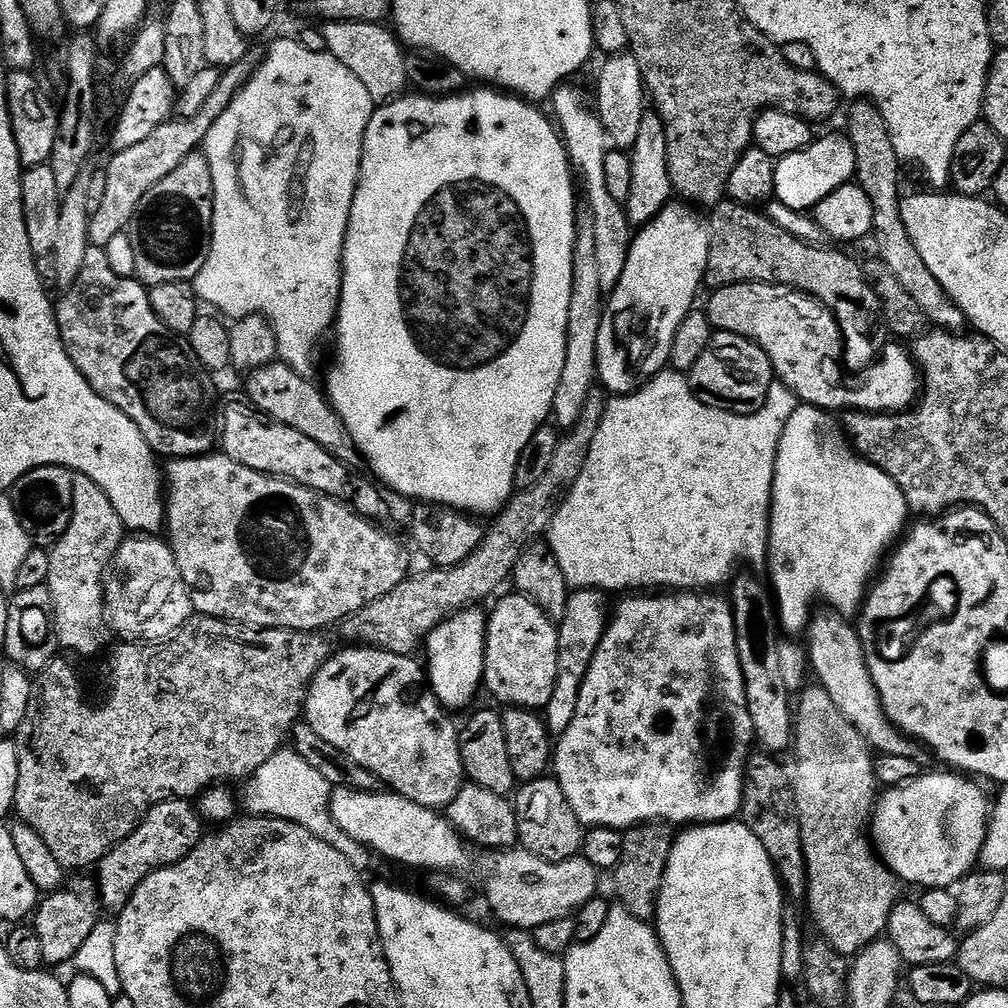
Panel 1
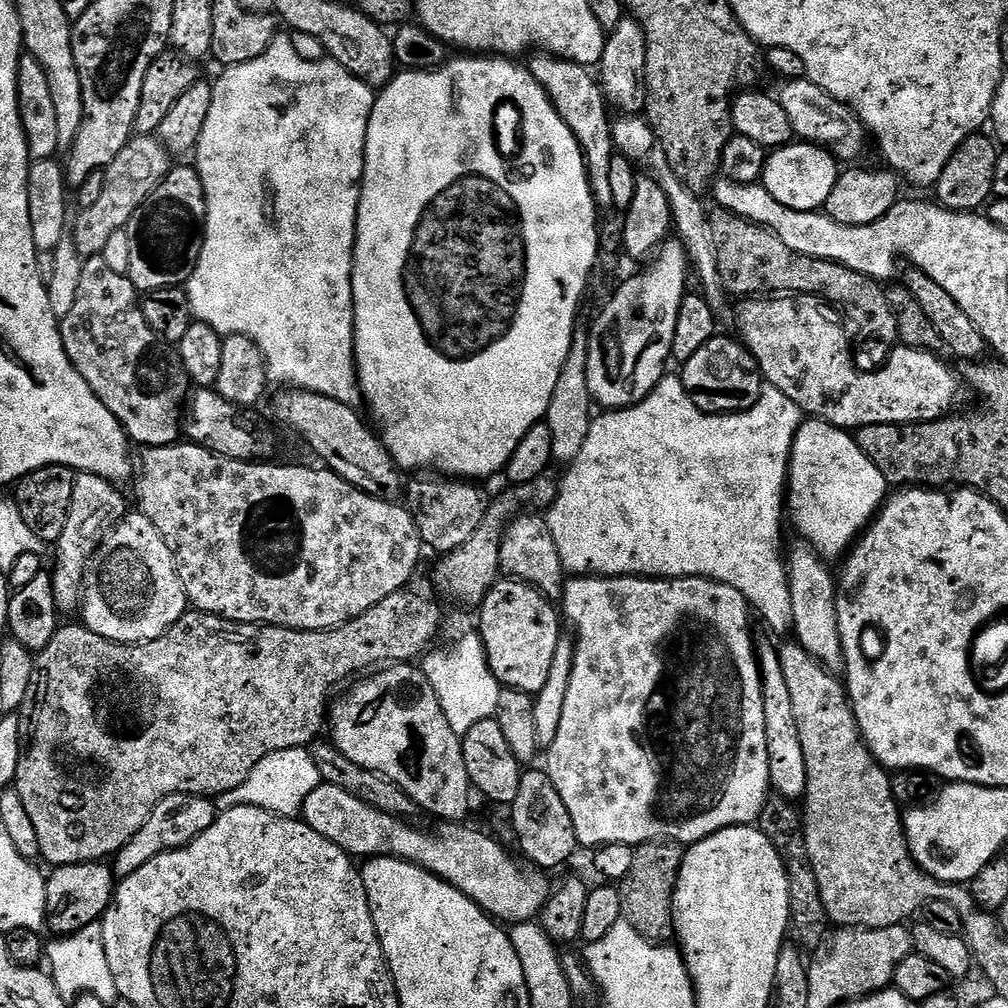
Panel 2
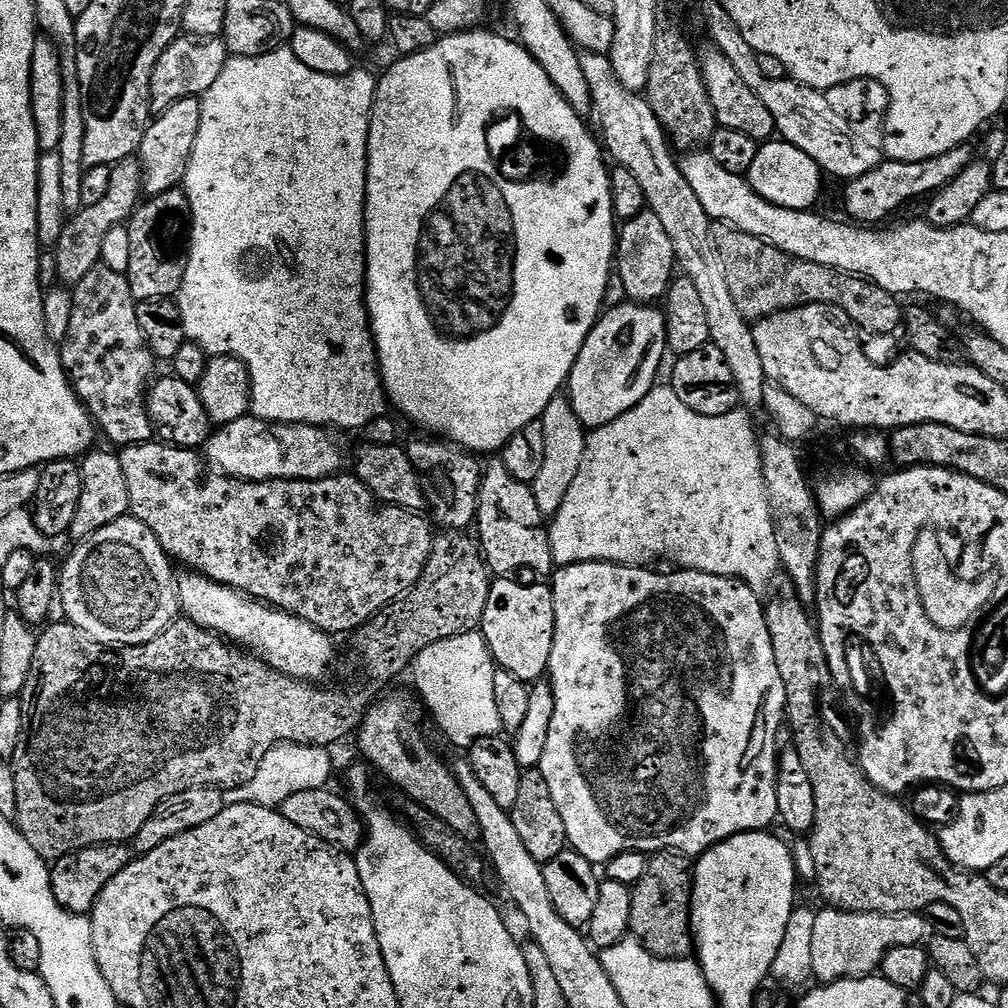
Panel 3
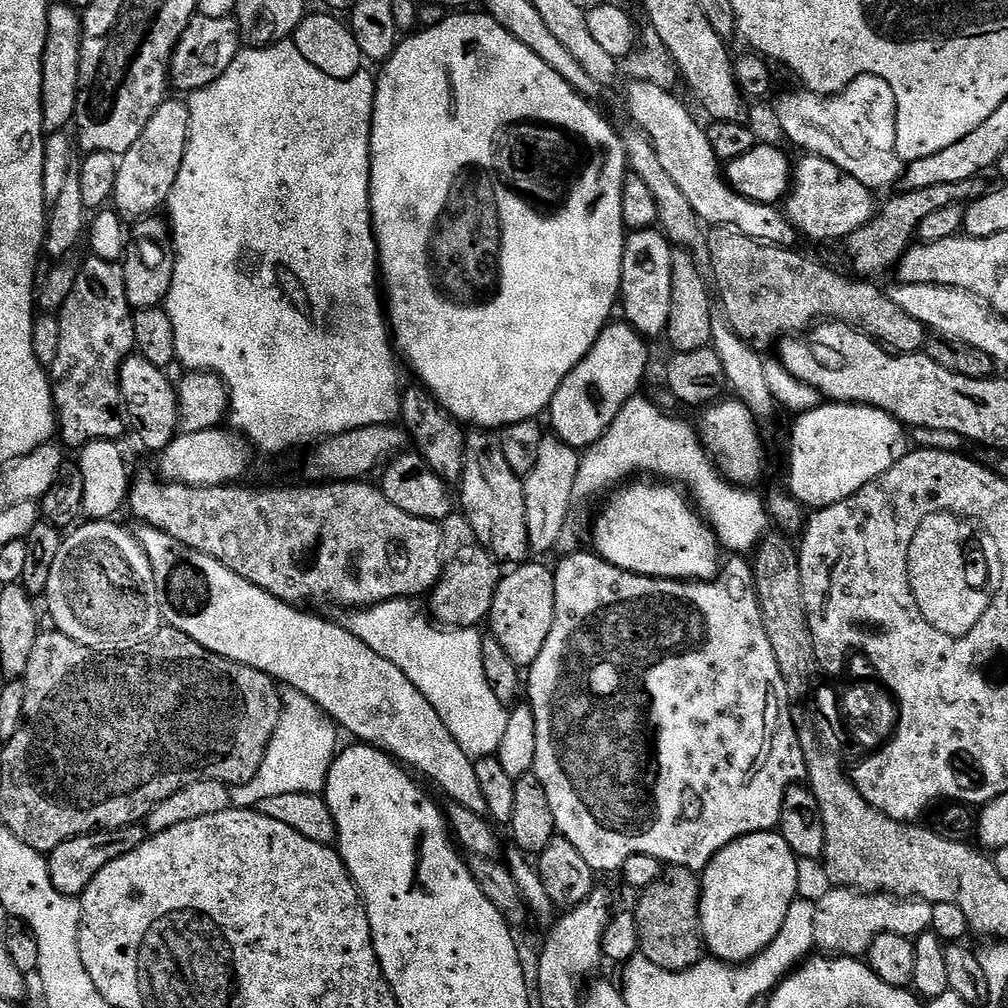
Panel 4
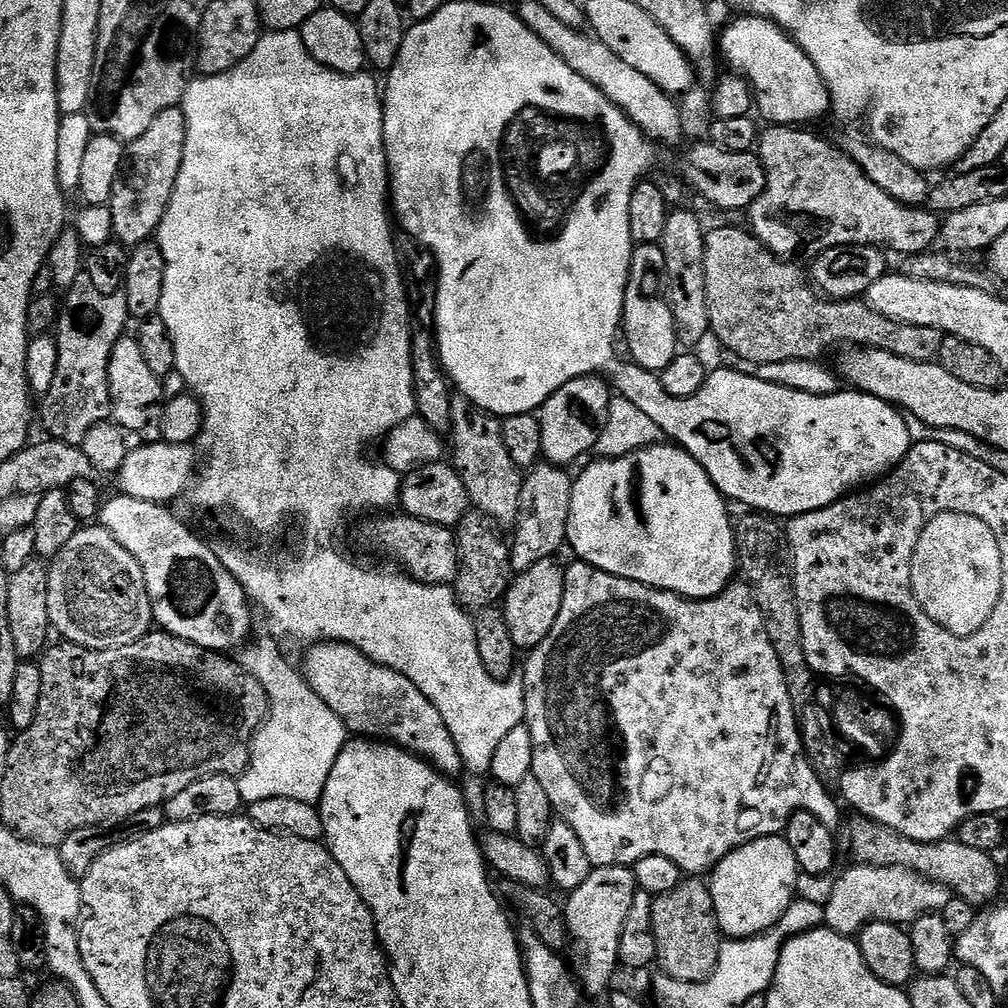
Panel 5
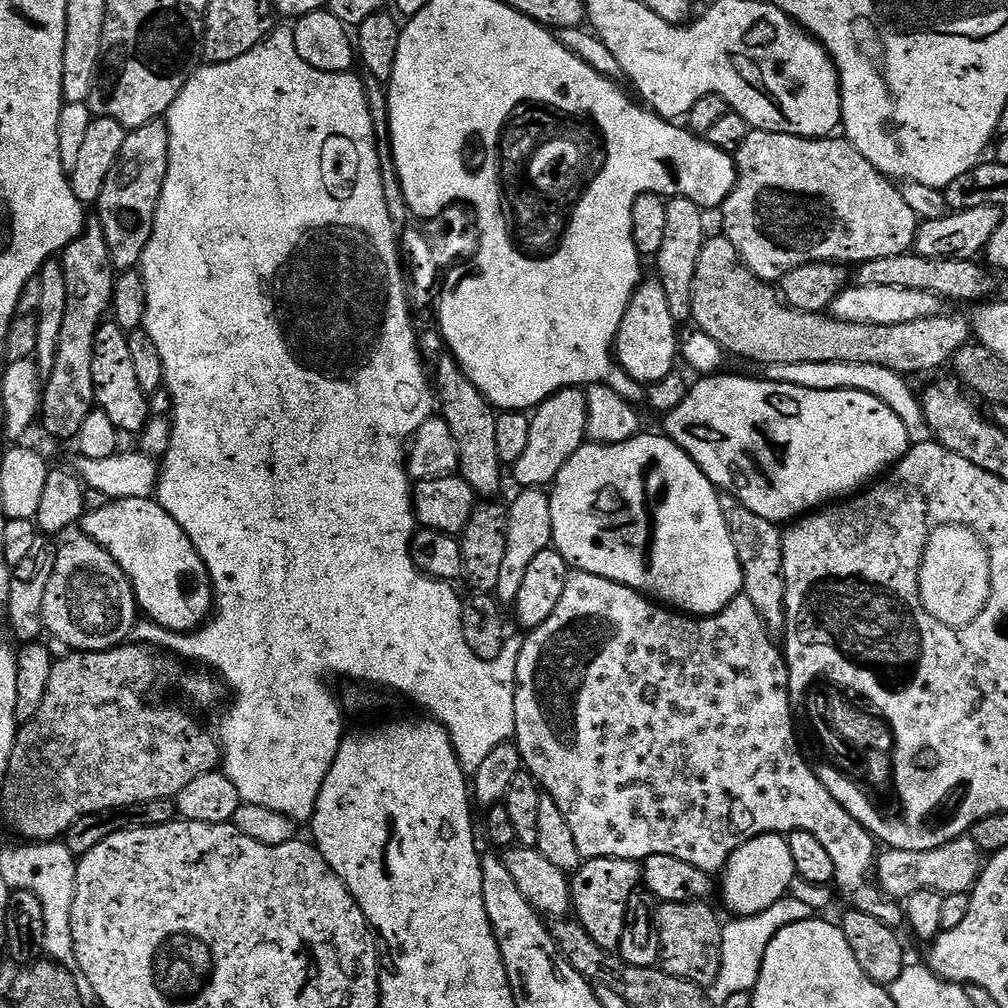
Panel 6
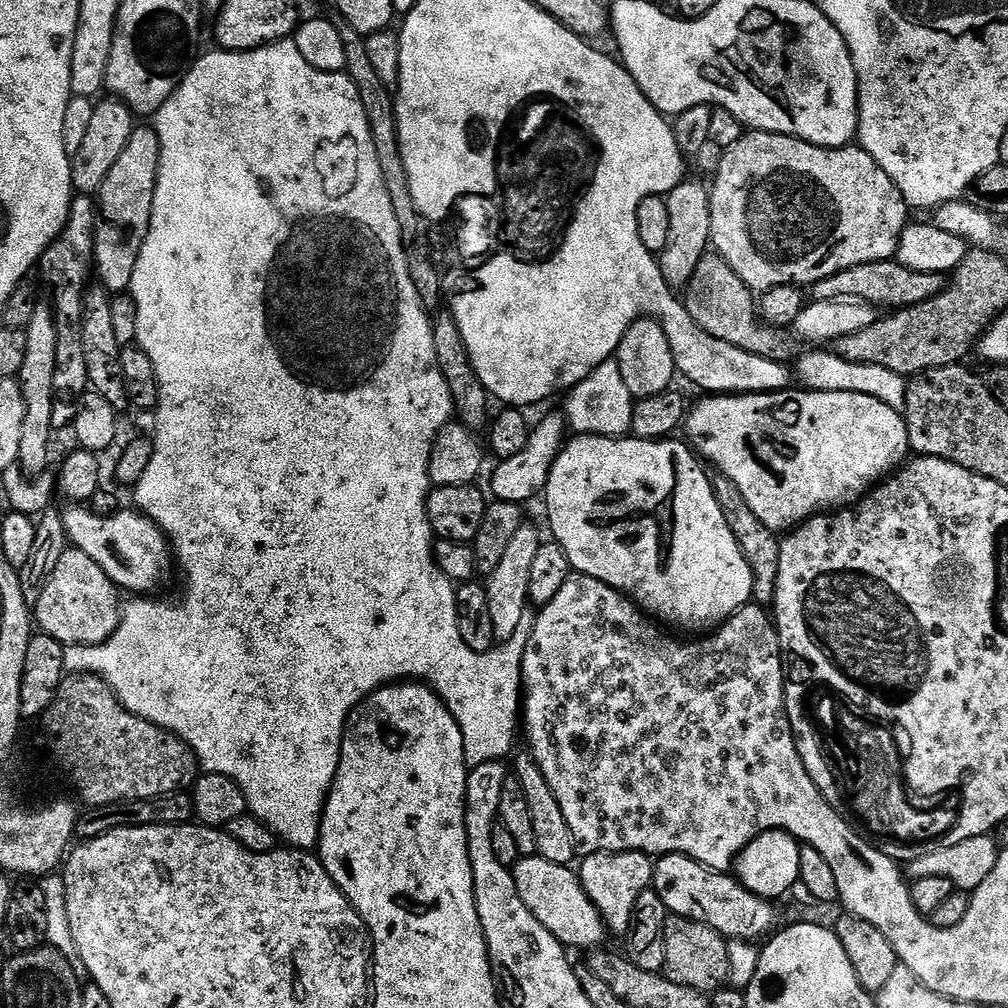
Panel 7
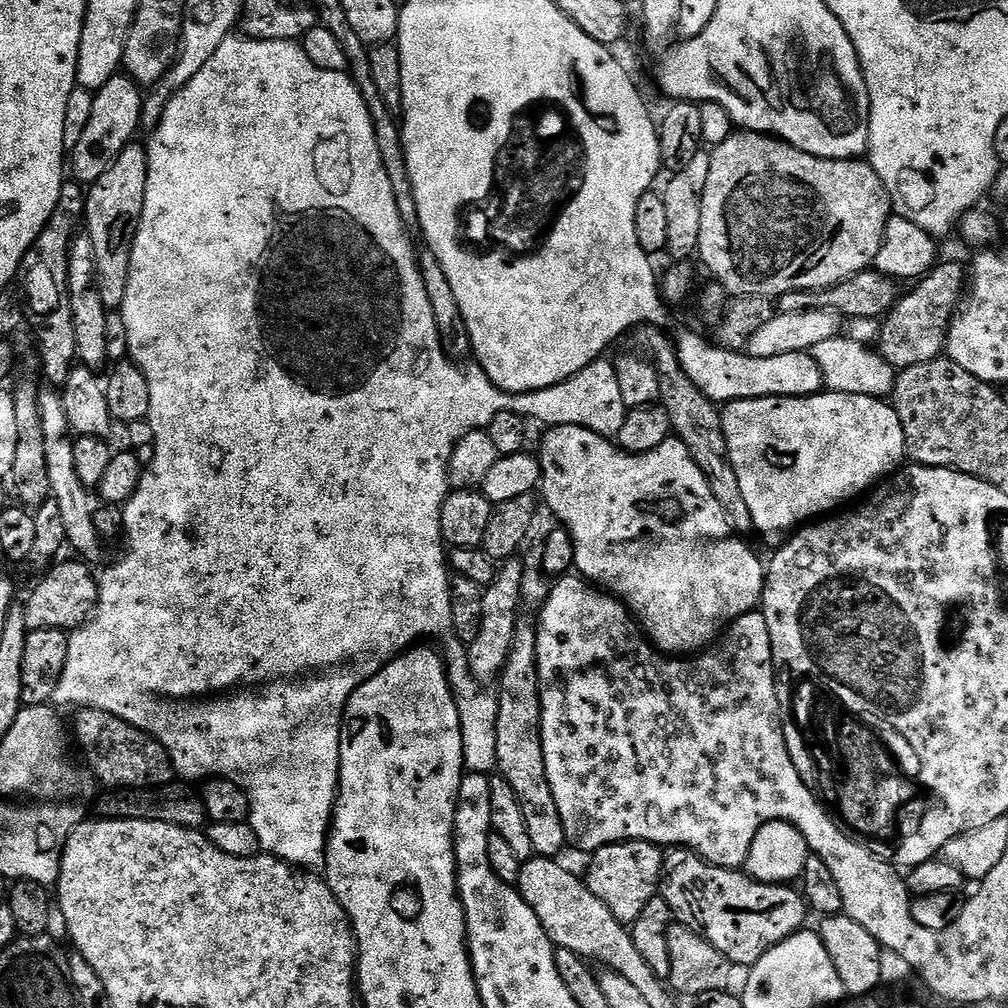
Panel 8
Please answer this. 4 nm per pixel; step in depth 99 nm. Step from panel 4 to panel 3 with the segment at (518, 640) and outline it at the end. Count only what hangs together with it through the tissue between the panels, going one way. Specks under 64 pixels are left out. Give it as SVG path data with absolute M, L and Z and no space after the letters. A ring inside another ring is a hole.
M493 579L479 631L497 668L525 682L540 682L545 679L548 670L550 650L554 650L552 589L544 582L519 584L516 580L519 579Z

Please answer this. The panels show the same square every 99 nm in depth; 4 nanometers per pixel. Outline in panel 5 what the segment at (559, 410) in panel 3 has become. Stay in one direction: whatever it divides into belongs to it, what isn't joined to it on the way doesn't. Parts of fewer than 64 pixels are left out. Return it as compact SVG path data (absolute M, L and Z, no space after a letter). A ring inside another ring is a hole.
M547 462L537 463L523 477L524 485L520 495L520 505L516 522L511 529L510 551L512 553L513 573L519 574L530 570L534 562L551 560L556 551L565 547L568 538L568 515L570 514L570 498L572 497L571 475L567 476L563 467Z

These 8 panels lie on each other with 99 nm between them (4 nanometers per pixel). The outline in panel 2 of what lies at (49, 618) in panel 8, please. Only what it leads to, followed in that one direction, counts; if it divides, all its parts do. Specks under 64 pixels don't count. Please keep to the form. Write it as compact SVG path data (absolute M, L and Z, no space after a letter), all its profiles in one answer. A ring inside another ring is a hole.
M132 510L108 533L96 555L92 557L91 568L84 577L82 589L82 623L85 628L115 644L147 644L172 630L189 611L188 596L182 586L182 578L176 569L176 559L166 546L162 534L138 510Z

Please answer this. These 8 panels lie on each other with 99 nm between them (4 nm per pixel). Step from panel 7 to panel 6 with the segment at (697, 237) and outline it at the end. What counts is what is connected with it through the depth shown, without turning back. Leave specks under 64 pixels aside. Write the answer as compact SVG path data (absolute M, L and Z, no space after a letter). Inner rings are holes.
M677 196L668 200L666 206L666 238L662 241L662 250L654 257L655 275L662 290L666 290L666 302L670 306L670 314L677 322L692 320L692 283L694 270L698 270L698 254L702 254L702 246L706 239L704 233L704 216L700 213L701 205L687 196Z

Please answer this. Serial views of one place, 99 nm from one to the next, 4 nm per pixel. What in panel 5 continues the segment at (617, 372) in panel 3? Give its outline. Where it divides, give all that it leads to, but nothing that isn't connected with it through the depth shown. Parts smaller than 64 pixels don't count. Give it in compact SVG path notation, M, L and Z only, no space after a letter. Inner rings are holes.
M587 374L559 388L538 410L542 426L543 459L549 464L569 466L583 452L591 453L596 447L598 434L604 429L613 395L607 380Z

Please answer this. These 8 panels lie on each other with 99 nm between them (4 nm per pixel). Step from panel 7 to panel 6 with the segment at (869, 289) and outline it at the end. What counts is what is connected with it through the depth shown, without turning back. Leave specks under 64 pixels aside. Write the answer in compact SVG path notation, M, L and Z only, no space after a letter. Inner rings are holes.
M909 250L903 256L874 258L859 265L854 272L856 284L862 286L902 286L906 290L922 290L940 297L941 301L976 300L984 302L996 292L997 273L991 267L976 260L959 260L958 258L926 258L917 256Z

